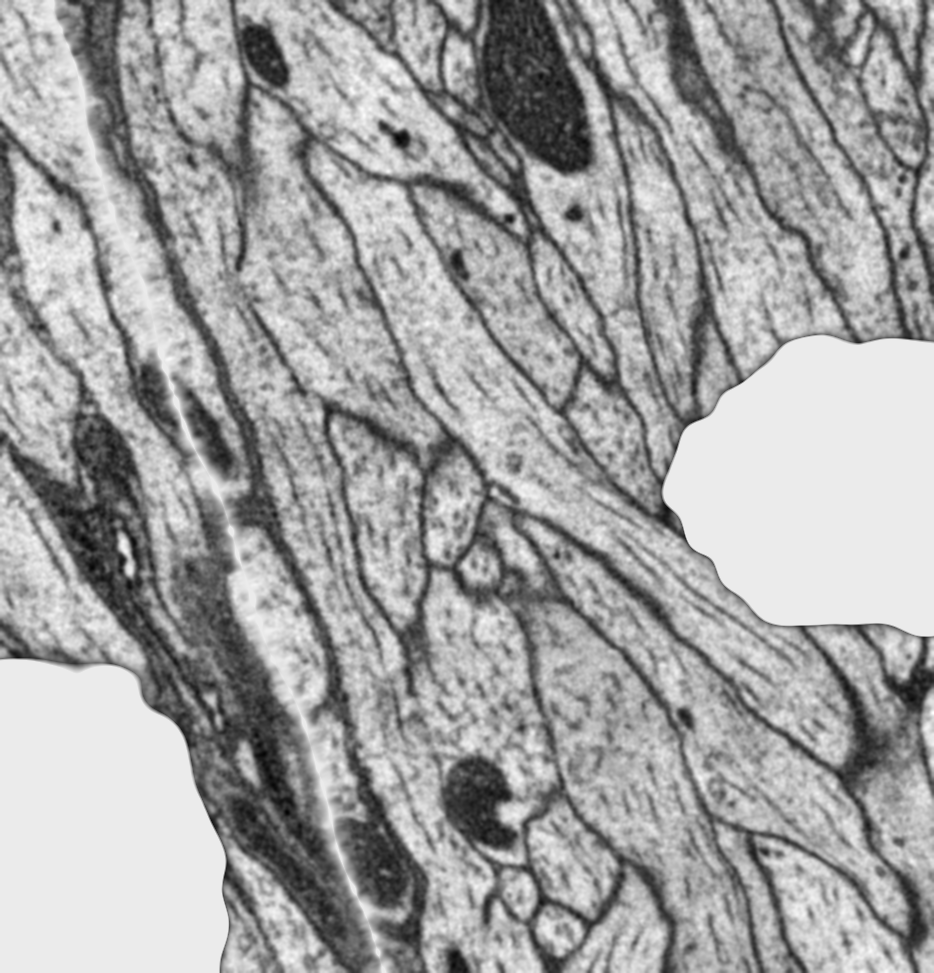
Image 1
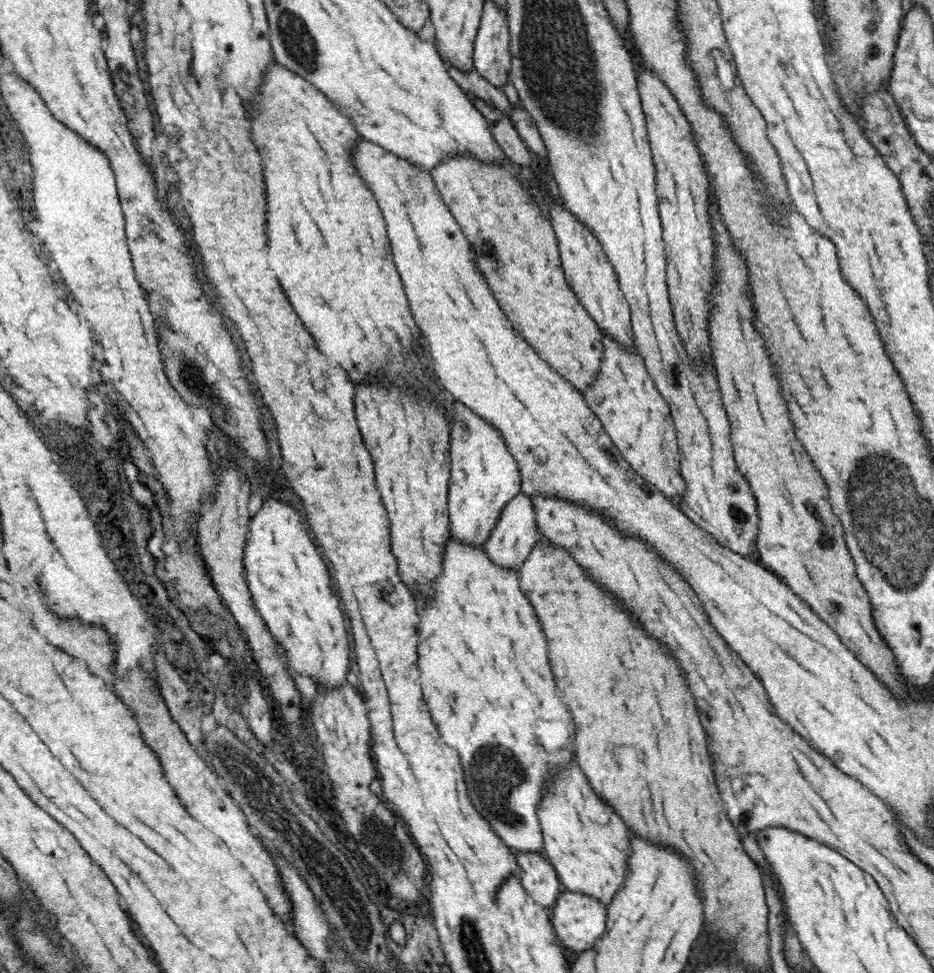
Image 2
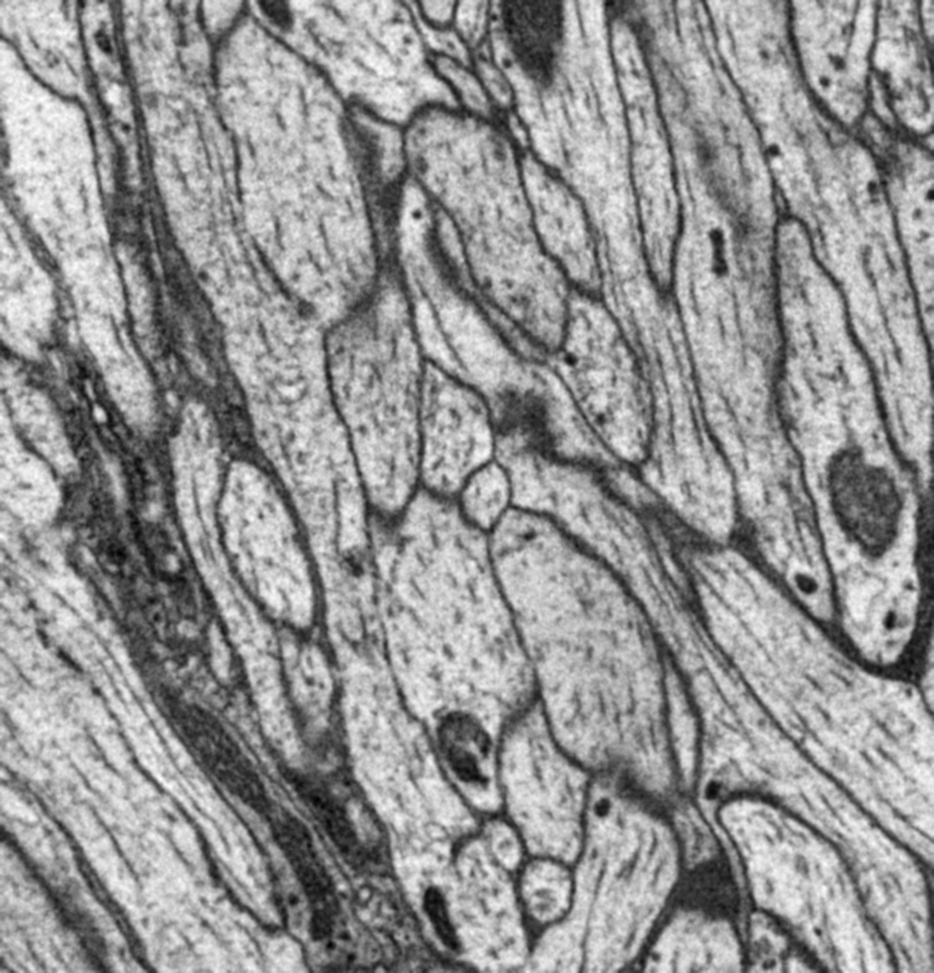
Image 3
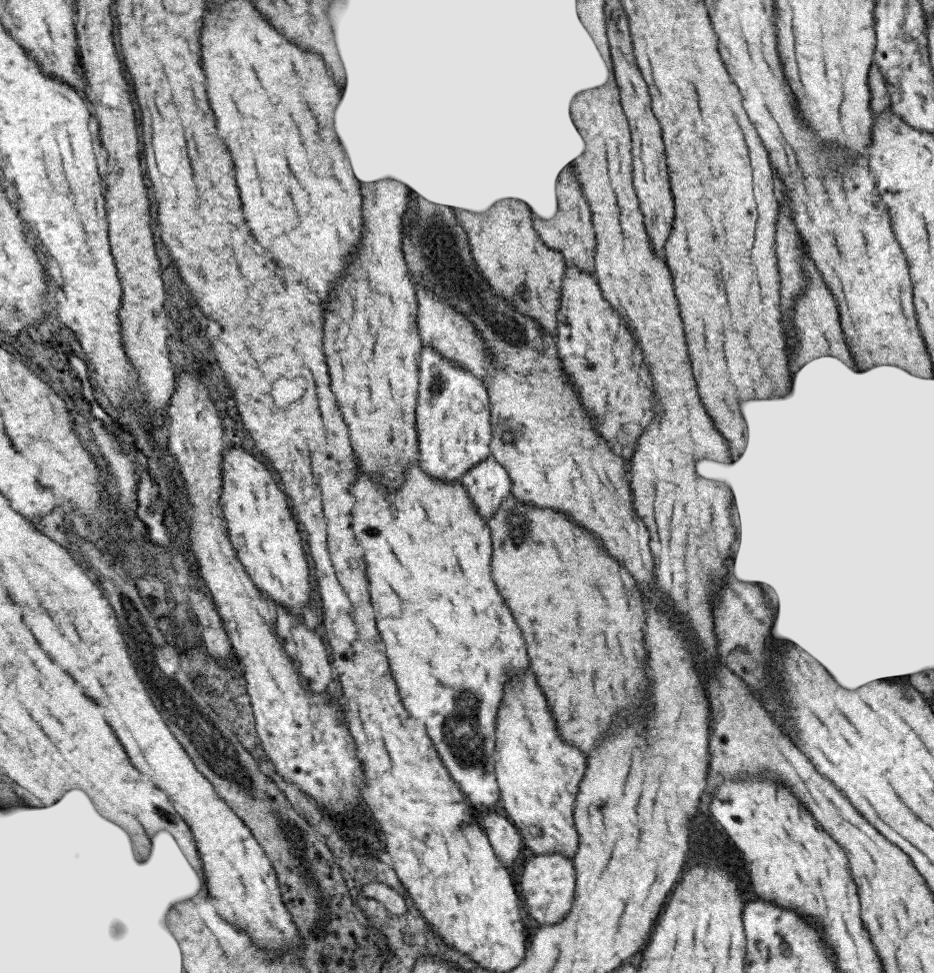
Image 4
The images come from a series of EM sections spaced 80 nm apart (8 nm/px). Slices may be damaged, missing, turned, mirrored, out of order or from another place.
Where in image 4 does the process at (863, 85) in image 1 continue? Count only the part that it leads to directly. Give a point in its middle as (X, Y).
(900, 52)

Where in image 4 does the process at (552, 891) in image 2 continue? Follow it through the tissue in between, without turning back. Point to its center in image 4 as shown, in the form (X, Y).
(502, 834)

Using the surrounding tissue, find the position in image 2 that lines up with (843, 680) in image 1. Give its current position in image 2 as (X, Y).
(867, 678)

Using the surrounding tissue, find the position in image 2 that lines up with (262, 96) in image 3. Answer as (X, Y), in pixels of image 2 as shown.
(284, 128)

